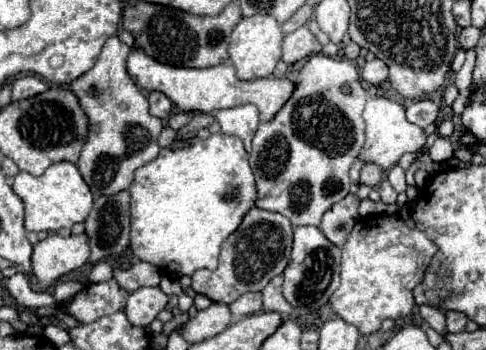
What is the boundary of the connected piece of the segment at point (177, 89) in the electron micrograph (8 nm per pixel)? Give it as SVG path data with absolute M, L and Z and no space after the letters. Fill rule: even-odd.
M139 46L131 48L131 54L127 58L127 72L139 88L143 88L147 92L153 92L153 90L163 92L181 112L211 114L213 110L219 110L219 108L255 104L259 110L261 122L271 120L279 112L279 108L283 108L283 104L291 98L291 94L297 86L295 80L291 80L291 78L273 78L273 76L243 82L235 76L235 68L231 64L217 64L217 66L201 68L201 70L161 64L155 58L147 56L143 52L143 48L139 48Z

